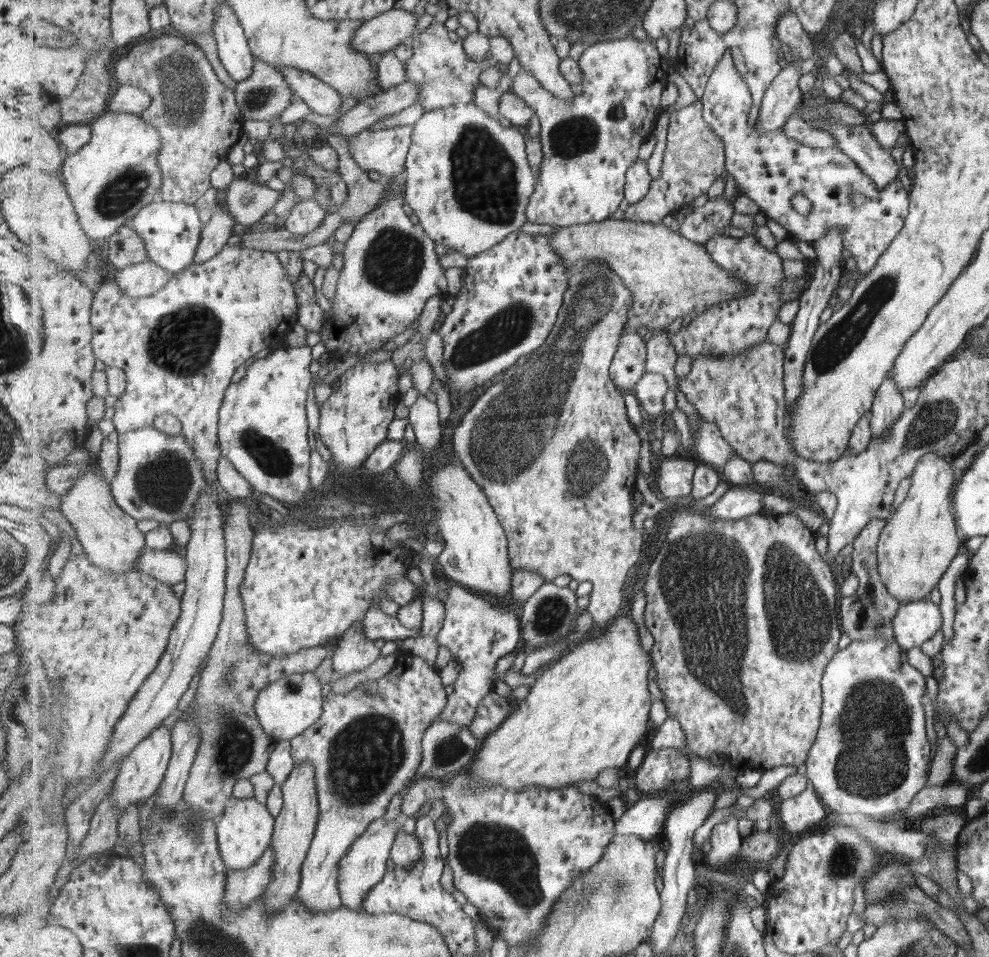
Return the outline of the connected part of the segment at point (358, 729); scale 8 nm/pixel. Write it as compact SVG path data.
M403 653L399 654L396 659L395 667L393 667L389 673L373 682L365 681L357 685L352 691L345 692L345 694L332 692L326 694L327 699L324 704L324 712L323 715L321 715L321 719L319 719L314 726L311 726L311 728L305 731L305 733L291 740L291 748L293 748L291 754L293 754L293 760L295 760L295 767L299 764L303 764L303 762L311 762L311 764L316 766L317 777L315 778L317 778L317 798L320 799L320 821L316 828L316 836L313 839L309 853L307 854L307 859L305 859L304 866L302 867L302 883L295 900L305 903L305 906L310 911L317 911L318 913L339 909L343 906L344 900L342 899L340 889L341 868L339 867L339 863L347 857L347 853L349 853L349 849L352 848L353 843L365 834L369 825L388 812L392 799L414 782L423 762L422 741L423 737L425 737L425 732L433 725L433 720L437 719L437 717L444 712L448 703L448 695L447 692L445 692L443 682L441 682L439 670L431 666L424 658L411 653L410 656L405 656Z

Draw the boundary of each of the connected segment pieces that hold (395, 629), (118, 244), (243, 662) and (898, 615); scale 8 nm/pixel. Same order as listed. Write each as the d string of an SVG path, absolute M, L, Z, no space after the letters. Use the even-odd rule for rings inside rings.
M374 602L369 608L367 616L363 618L363 632L367 634L370 640L382 639L385 642L394 641L405 638L417 638L422 633L421 628L411 630L402 625L402 622L397 617L388 618L386 613L383 613L378 604Z
M124 229L122 233L116 233L108 242L110 247L109 259L117 268L149 260L143 239L128 229Z
M234 500L224 527L228 546L228 590L224 600L224 617L220 633L210 650L207 665L201 672L193 705L191 709L187 709L197 719L202 738L183 799L192 808L192 814L201 813L202 817L216 820L223 816L229 803L234 801L235 786L245 778L249 779L255 774L265 772L271 752L275 750L275 737L269 736L263 730L257 716L258 694L261 694L266 686L279 682L286 675L317 670L321 662L331 660L338 649L337 643L332 643L305 649L297 654L271 657L256 650L250 643L247 615L240 589L250 563L256 535L251 528L249 516L249 506Z
M929 600L909 601L898 605L892 618L894 641L905 650L919 647L925 640L932 640L941 626L941 615L936 603Z

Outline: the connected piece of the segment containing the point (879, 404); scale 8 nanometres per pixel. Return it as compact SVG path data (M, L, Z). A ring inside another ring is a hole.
M891 371L884 383L876 390L872 406L872 438L884 439L889 425L901 414L903 399L891 380Z

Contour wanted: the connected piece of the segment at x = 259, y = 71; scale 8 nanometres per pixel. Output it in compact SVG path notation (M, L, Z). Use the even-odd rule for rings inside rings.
M253 55L253 74L236 84L236 101L242 109L243 121L271 121L275 115L281 114L289 104L292 96L296 96L285 80L279 68L271 66L262 58Z

